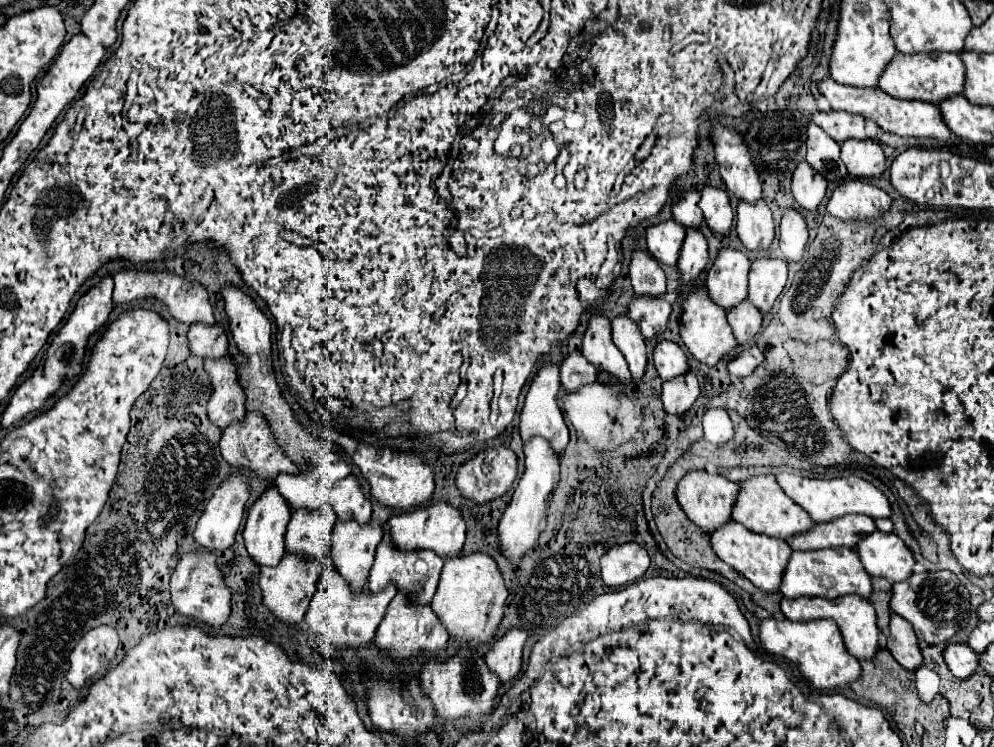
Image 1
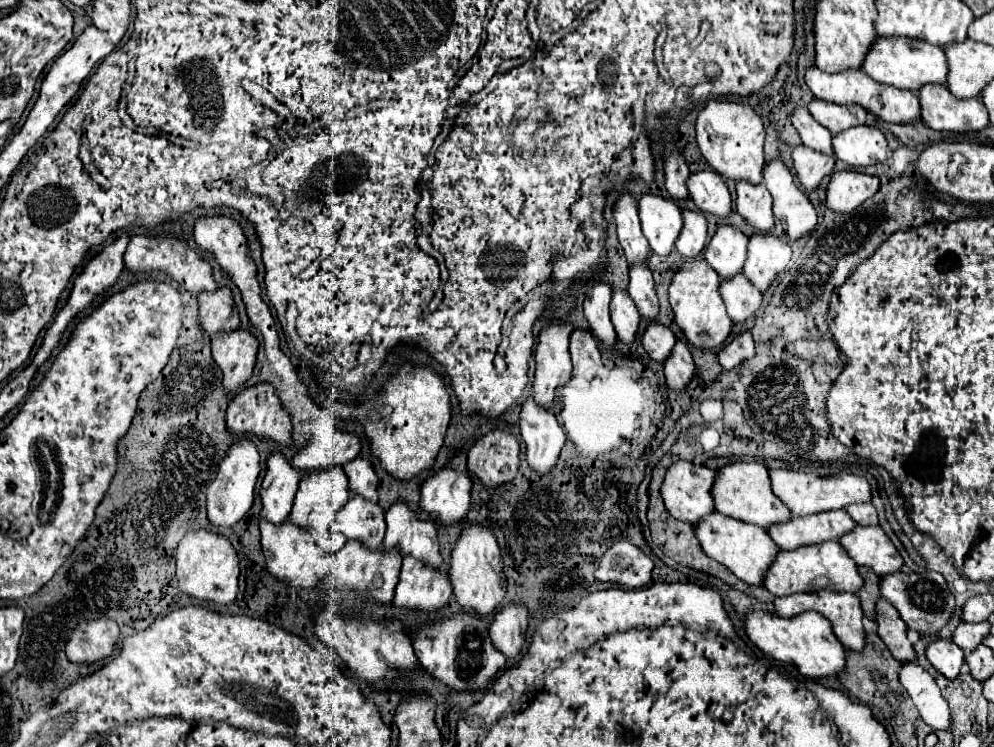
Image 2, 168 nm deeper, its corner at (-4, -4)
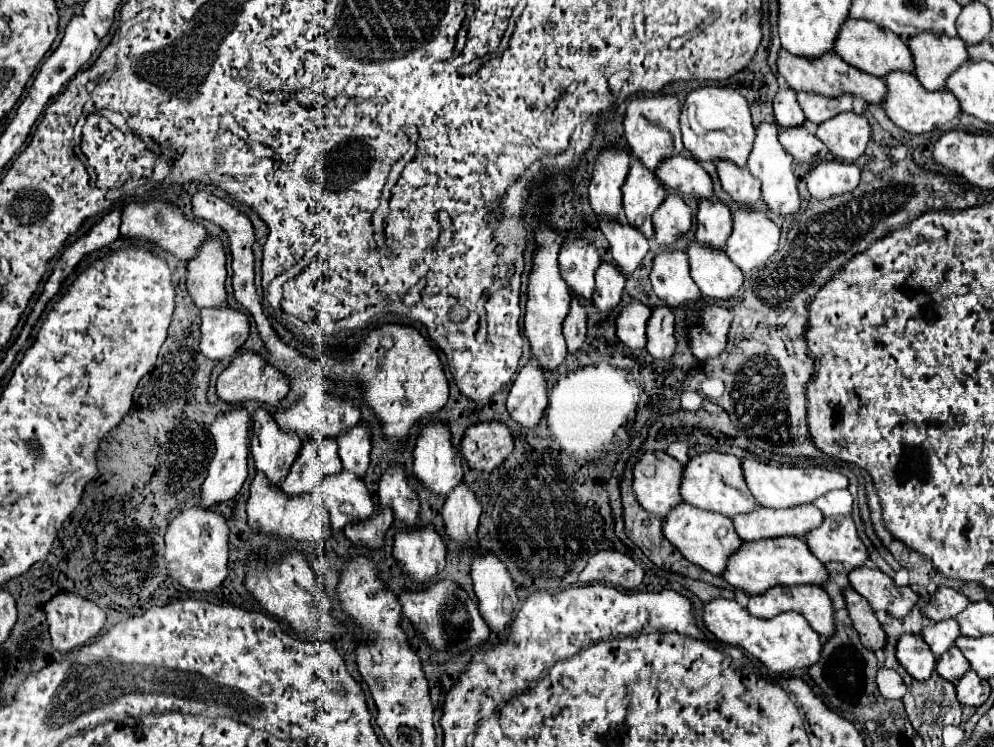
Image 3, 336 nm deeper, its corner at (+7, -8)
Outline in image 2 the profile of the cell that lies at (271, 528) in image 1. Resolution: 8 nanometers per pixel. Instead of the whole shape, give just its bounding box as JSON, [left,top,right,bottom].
[261,450,303,524]

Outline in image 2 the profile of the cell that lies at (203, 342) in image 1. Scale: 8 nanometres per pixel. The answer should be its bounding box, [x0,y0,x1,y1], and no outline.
[199,286,239,334]

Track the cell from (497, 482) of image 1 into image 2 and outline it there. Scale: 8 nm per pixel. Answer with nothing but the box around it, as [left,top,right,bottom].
[467,430,519,488]

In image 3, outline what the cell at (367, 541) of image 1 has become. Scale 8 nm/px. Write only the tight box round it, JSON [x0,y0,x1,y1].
[320,472,374,532]

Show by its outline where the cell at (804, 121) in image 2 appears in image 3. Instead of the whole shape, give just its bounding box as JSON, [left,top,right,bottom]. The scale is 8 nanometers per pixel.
[774,90,806,128]

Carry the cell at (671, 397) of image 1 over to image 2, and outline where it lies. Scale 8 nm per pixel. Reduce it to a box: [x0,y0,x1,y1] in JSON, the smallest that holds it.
[663,338,695,392]

